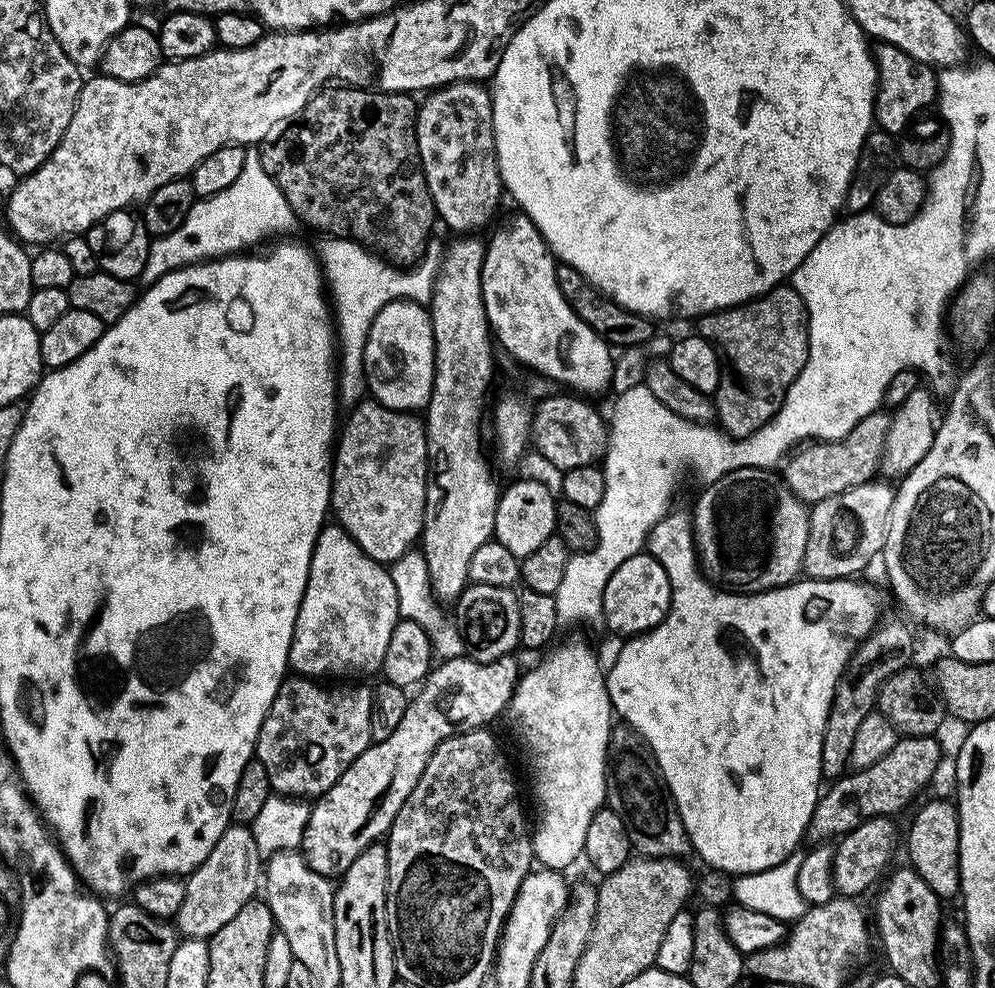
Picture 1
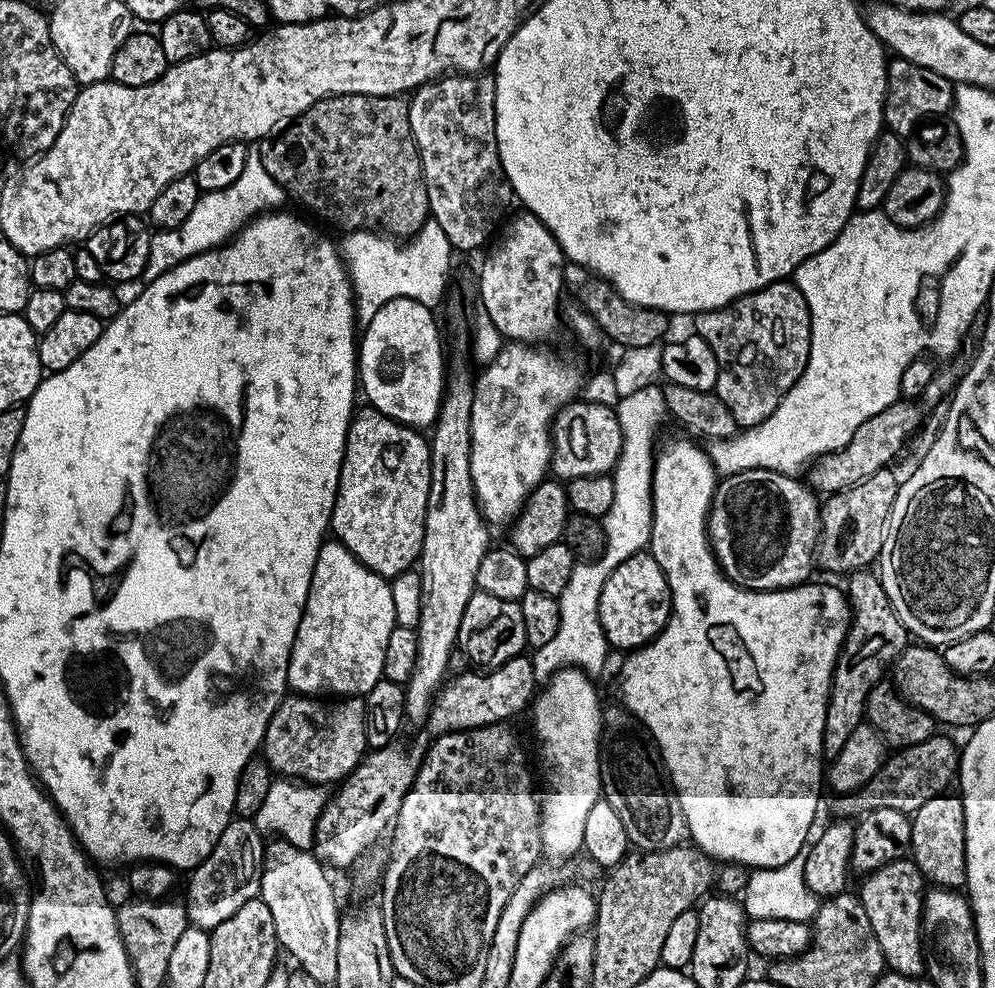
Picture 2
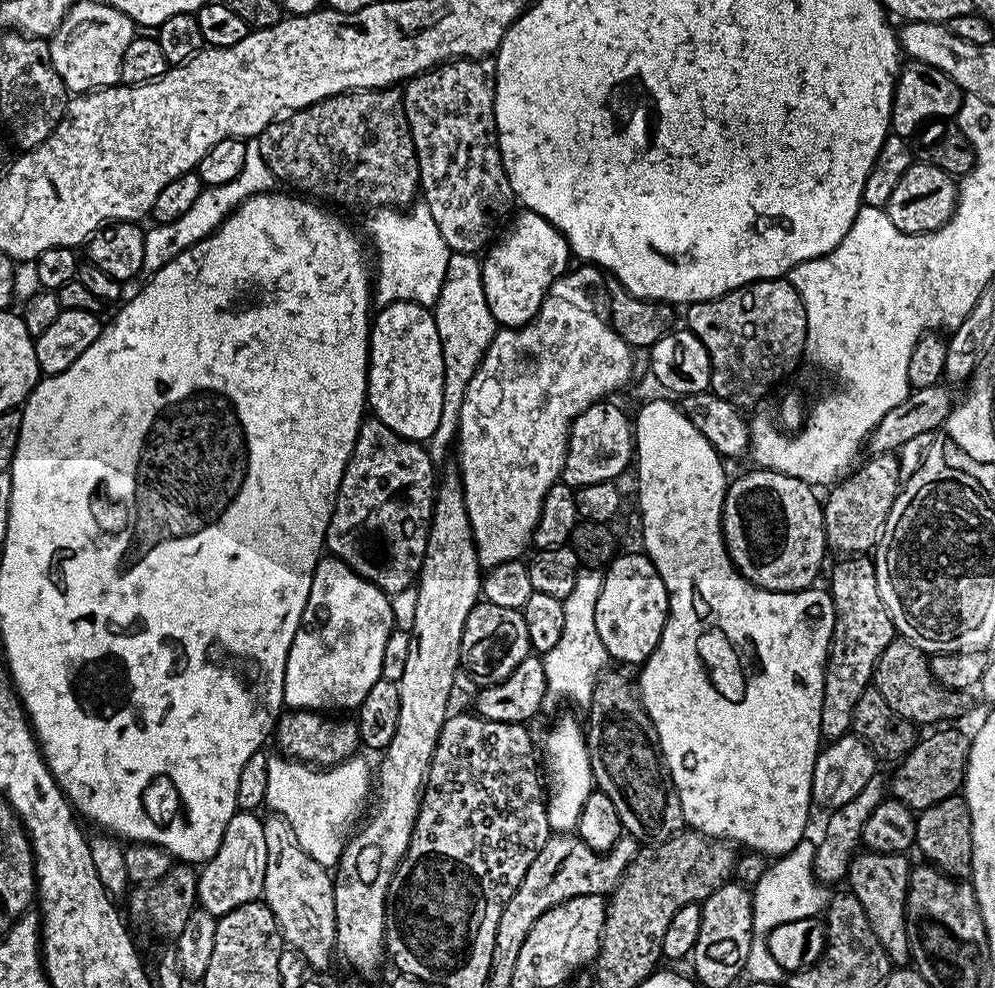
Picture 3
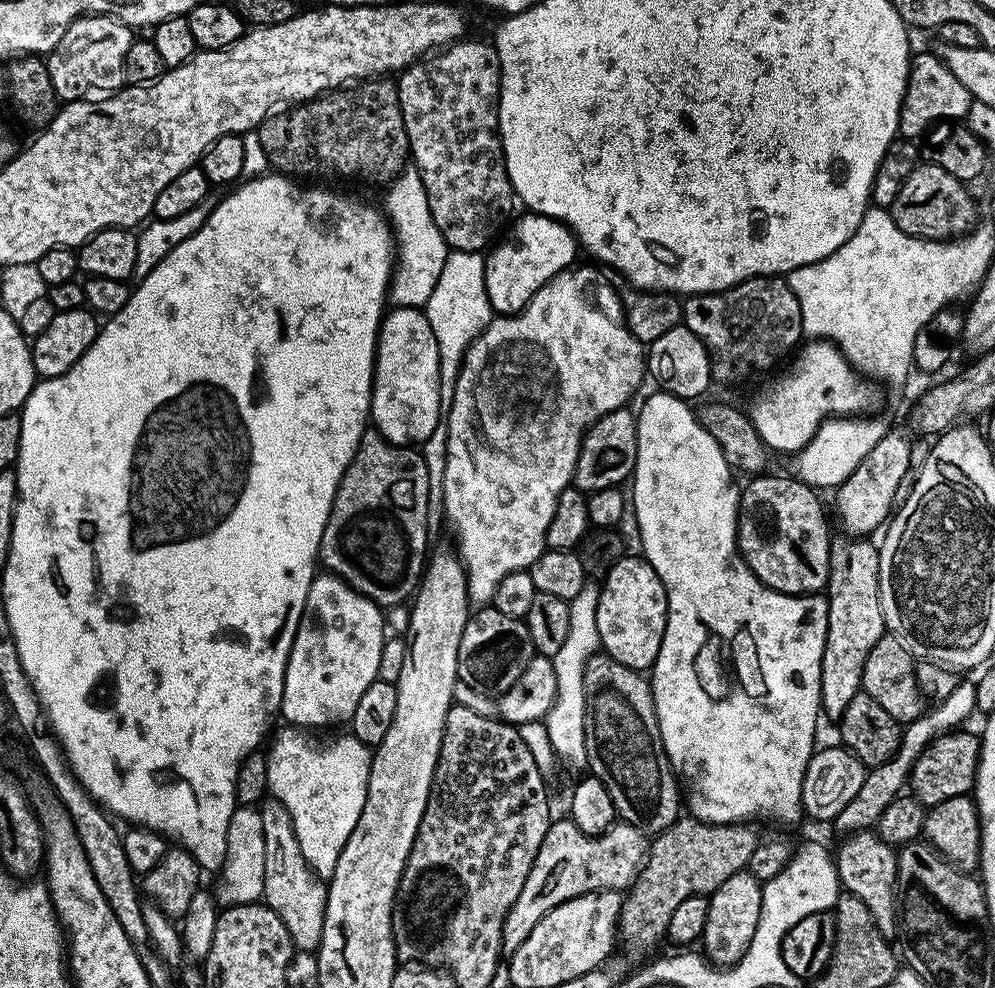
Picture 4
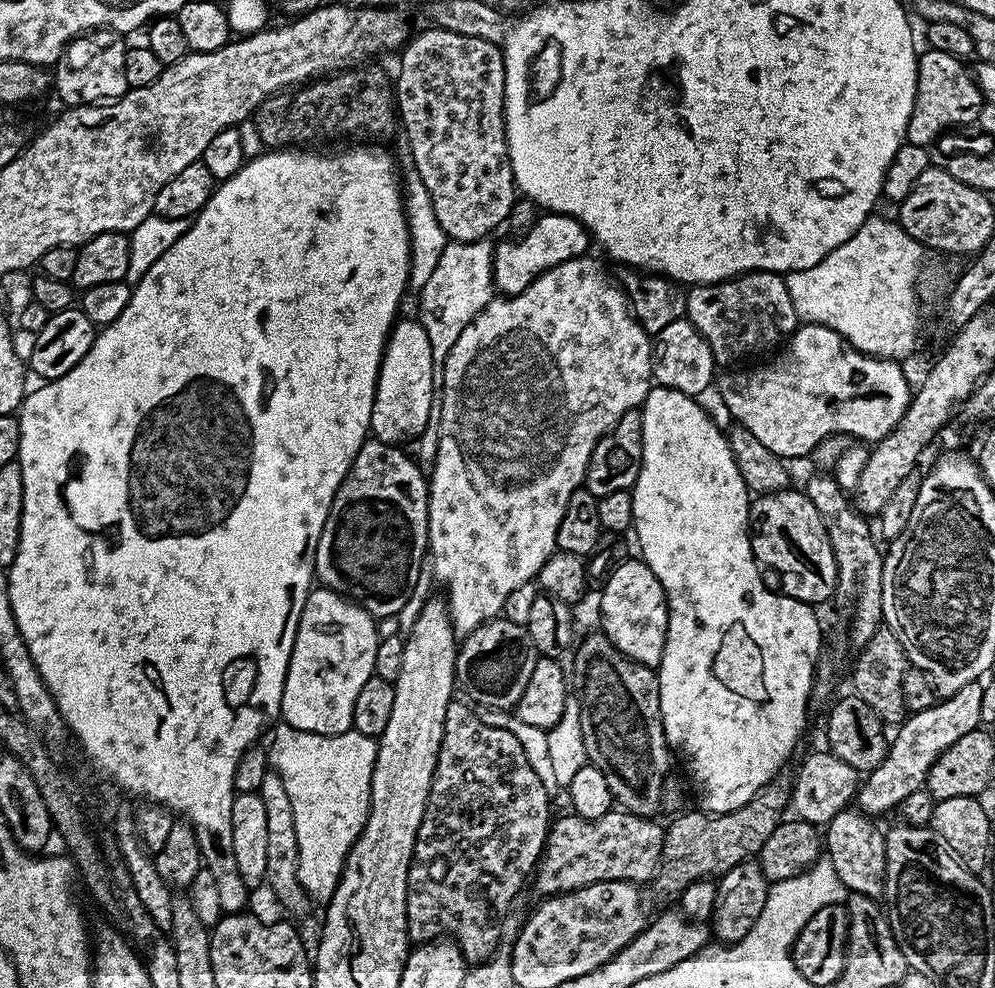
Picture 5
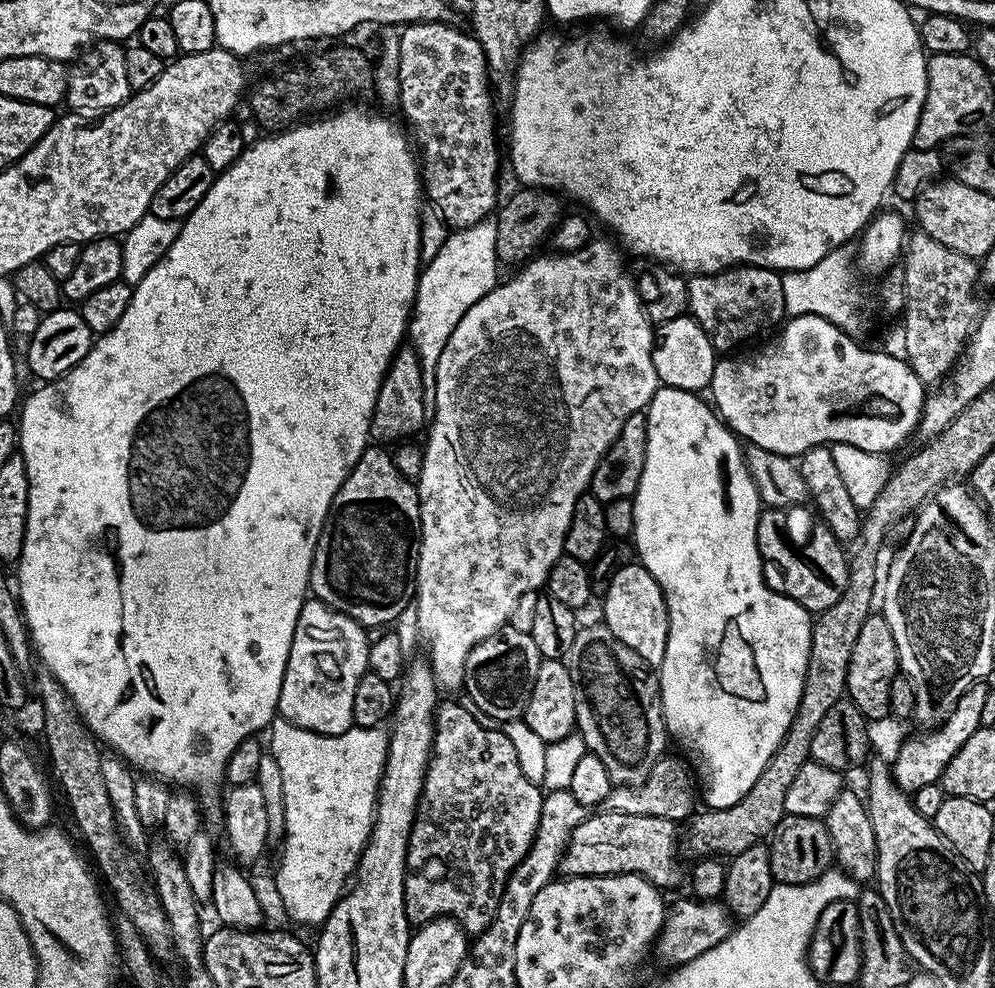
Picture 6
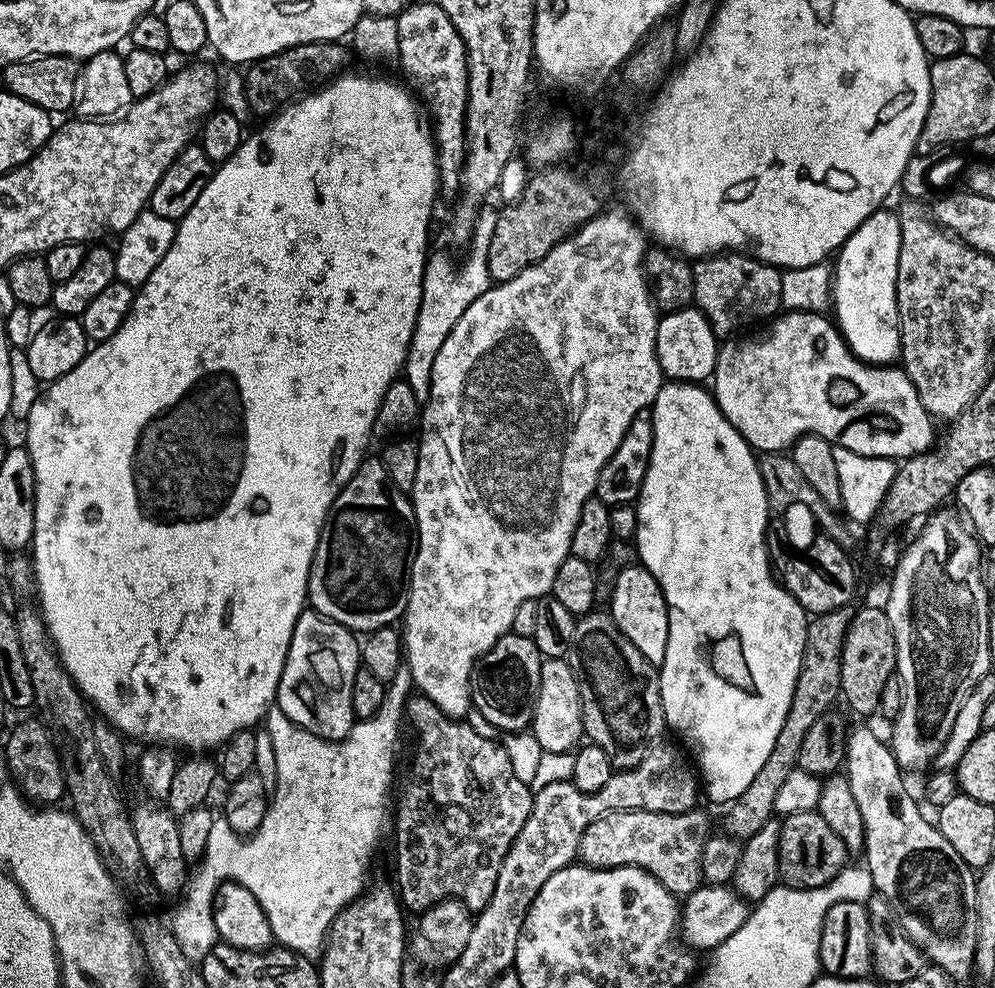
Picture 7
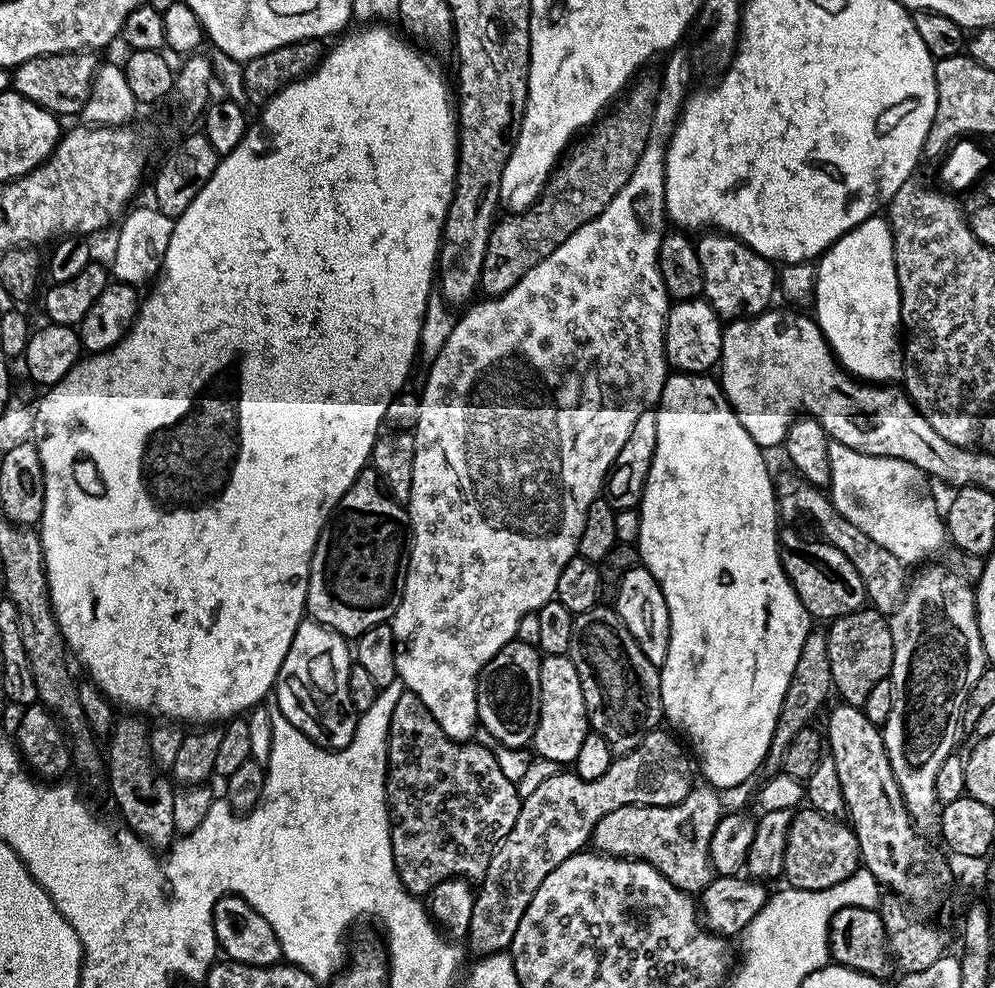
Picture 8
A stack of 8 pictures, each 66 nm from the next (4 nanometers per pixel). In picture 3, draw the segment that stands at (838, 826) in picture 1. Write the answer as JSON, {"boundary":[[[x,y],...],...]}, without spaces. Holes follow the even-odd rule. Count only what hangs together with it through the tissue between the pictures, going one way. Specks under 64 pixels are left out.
{"boundary":[[[940,726],[935,729],[933,736],[917,739],[916,745],[906,753],[904,759],[895,765],[896,773],[890,776],[890,792],[895,799],[900,800],[907,808],[919,814],[930,806],[942,802],[942,798],[950,798],[961,791],[964,782],[964,771],[968,765],[969,733],[959,732],[956,726]]]}

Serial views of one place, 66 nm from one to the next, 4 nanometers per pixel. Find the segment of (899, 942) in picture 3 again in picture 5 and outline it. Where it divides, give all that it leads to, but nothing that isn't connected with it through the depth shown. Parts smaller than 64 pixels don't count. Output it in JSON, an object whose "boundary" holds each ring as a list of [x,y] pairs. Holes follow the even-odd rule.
{"boundary":[[[847,806],[834,814],[826,825],[826,859],[838,870],[838,878],[842,878],[845,889],[849,893],[857,892],[877,898],[883,897],[884,879],[886,878],[886,832],[879,828],[877,821],[869,816],[867,812],[861,812],[859,807]]]}

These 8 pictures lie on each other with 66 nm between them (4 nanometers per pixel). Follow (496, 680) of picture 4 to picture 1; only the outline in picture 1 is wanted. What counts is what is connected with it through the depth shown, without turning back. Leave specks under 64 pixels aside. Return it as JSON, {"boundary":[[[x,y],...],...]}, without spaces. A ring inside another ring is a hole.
{"boundary":[[[469,583],[464,589],[460,599],[454,604],[456,608],[454,624],[473,660],[489,664],[491,660],[517,651],[515,648],[520,644],[519,601],[519,595],[512,588]]]}

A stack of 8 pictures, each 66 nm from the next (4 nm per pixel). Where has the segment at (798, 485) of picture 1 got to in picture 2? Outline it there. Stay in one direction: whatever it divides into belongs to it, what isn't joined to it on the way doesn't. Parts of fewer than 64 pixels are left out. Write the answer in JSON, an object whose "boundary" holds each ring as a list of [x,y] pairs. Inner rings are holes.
{"boundary":[[[901,398],[886,406],[886,410],[874,414],[874,418],[866,418],[866,422],[854,430],[854,438],[850,438],[844,448],[838,452],[827,452],[812,461],[806,472],[808,487],[817,494],[841,492],[870,478],[880,468],[889,467],[893,463],[891,460],[903,450],[912,431],[919,426],[920,412],[922,408],[916,400]]]}

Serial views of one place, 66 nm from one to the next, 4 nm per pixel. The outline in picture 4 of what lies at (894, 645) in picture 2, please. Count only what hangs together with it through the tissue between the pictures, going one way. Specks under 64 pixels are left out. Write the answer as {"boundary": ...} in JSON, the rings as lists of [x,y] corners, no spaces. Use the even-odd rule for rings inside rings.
{"boundary":[[[851,534],[832,536],[828,567],[828,633],[822,654],[820,706],[825,717],[839,722],[850,706],[850,698],[862,690],[862,670],[874,642],[886,635],[884,611],[880,601],[880,549],[868,538]]]}

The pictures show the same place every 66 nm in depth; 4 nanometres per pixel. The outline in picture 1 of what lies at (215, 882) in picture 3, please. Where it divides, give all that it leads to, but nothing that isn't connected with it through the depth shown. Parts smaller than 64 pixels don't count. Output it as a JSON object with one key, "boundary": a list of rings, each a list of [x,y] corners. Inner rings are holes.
{"boundary":[[[233,823],[214,842],[214,850],[190,873],[186,880],[186,899],[182,901],[182,910],[174,918],[174,927],[181,937],[190,940],[208,940],[246,902],[250,902],[257,895],[262,884],[262,857],[258,850],[258,842],[254,842],[251,827]]]}

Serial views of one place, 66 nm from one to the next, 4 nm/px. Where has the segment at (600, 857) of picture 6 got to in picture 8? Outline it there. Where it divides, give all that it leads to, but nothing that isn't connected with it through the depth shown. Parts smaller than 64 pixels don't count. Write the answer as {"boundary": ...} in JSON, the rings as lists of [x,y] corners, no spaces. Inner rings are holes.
{"boundary":[[[711,786],[703,787],[693,787],[691,794],[674,806],[622,806],[618,810],[610,810],[610,814],[601,818],[598,826],[592,831],[591,847],[606,856],[618,856],[625,860],[645,860],[667,880],[674,882],[678,890],[689,894],[703,892],[714,878],[710,860],[710,838],[722,815],[721,793]]]}

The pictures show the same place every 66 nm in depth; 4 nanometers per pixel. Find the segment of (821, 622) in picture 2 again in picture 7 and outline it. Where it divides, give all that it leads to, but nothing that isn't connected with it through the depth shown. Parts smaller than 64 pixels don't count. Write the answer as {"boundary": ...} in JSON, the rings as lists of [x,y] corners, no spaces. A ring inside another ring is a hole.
{"boundary":[[[664,382],[660,385],[656,401],[652,403],[650,409],[654,422],[654,446],[650,454],[646,478],[642,482],[640,498],[635,505],[638,514],[638,530],[634,543],[639,563],[659,582],[664,600],[668,603],[666,658],[658,668],[664,723],[684,739],[683,747],[690,753],[698,769],[698,776],[706,796],[708,792],[709,798],[714,803],[724,806],[737,800],[746,790],[746,786],[754,782],[758,770],[762,770],[766,758],[770,758],[774,750],[774,741],[778,739],[778,730],[782,730],[782,722],[786,722],[786,714],[790,710],[790,702],[798,682],[798,670],[802,666],[802,650],[806,642],[809,617],[804,607],[788,593],[788,589],[774,575],[774,568],[770,563],[766,539],[770,527],[768,521],[770,509],[757,453],[744,441],[742,434],[734,430],[734,426],[716,405],[715,395],[707,387],[705,388],[699,383]]]}

